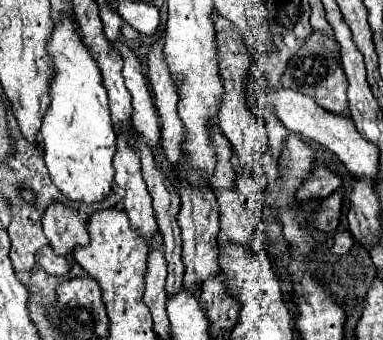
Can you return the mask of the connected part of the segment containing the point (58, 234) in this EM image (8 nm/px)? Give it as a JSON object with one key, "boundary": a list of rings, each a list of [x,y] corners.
{"boundary":[[[53,201],[45,209],[45,213],[43,213],[43,231],[45,231],[45,237],[49,239],[49,245],[55,249],[57,255],[71,255],[77,245],[87,245],[87,241],[89,241],[87,223],[79,217],[79,211],[69,207],[69,205],[63,205],[59,201]]]}

